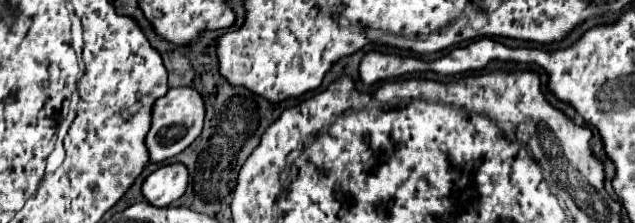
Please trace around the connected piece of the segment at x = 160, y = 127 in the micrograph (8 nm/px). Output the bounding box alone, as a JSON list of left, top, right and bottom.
[146,87,206,163]

